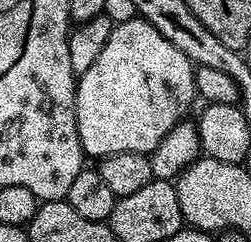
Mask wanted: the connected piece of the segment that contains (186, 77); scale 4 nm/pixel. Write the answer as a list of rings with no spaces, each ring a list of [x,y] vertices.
[[[139,18],[130,22],[122,22],[115,25],[110,34],[110,39],[106,41],[106,46],[102,46],[102,54],[98,54],[91,65],[90,70],[86,70],[86,74],[82,74],[76,81],[76,121],[78,122],[78,138],[82,142],[82,150],[85,157],[103,158],[110,154],[122,154],[123,152],[143,152],[150,154],[158,146],[158,142],[162,142],[162,138],[166,138],[166,134],[170,134],[170,130],[174,130],[174,126],[179,124],[181,120],[189,115],[188,107],[191,106],[192,100],[197,99],[196,94],[196,74],[194,65],[191,60],[186,58],[186,54],[182,54],[182,50],[178,50],[178,46],[174,46],[166,38],[162,38],[162,34],[158,34],[158,30],[154,30],[154,26],[150,26],[150,22]]]

